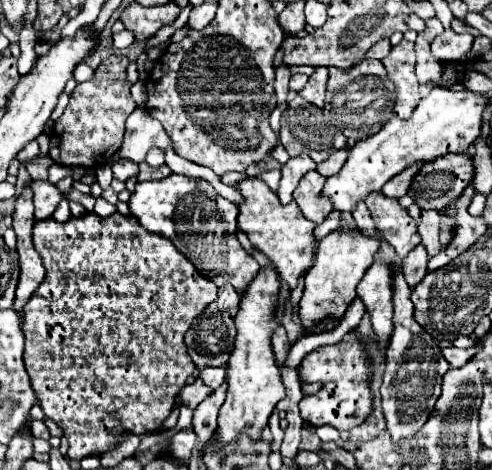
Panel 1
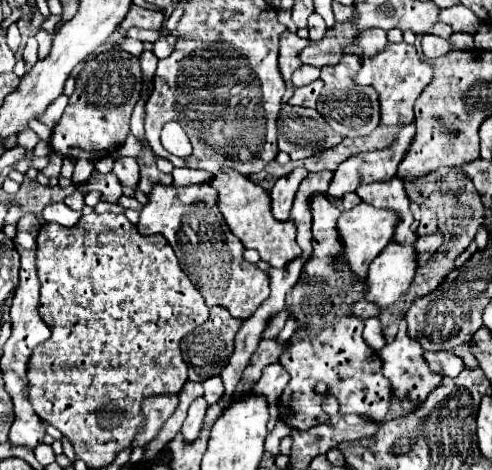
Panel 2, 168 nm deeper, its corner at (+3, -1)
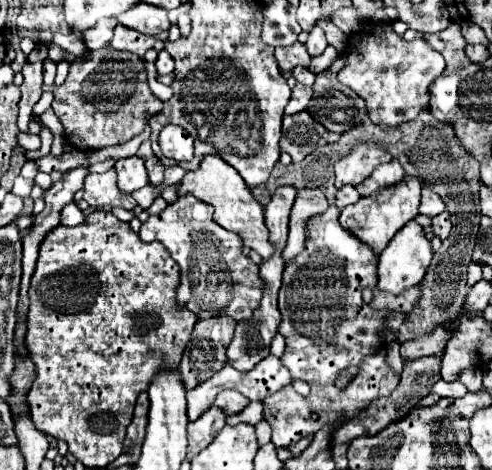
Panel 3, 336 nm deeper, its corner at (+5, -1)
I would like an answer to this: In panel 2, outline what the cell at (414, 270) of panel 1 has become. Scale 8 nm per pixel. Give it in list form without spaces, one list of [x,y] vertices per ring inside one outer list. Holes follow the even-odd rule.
[[[439,228],[433,234],[419,236],[417,242],[415,242],[415,248],[417,248],[417,254],[419,254],[419,264],[427,262],[439,250],[441,244],[443,244],[443,232]]]

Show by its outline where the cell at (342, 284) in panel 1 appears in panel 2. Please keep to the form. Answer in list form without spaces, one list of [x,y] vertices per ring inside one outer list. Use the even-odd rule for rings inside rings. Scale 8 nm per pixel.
[[[361,202],[357,208],[345,210],[337,222],[341,240],[345,246],[345,252],[339,256],[339,260],[345,260],[345,264],[351,266],[357,278],[365,278],[369,264],[391,242],[395,226],[397,226],[397,216],[393,216],[393,212],[385,212],[383,208],[373,208],[371,204],[365,204],[365,202]]]

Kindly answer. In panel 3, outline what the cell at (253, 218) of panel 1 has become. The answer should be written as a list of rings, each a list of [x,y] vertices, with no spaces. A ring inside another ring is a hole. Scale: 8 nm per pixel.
[[[205,156],[201,160],[199,170],[187,172],[181,180],[179,194],[181,196],[183,194],[193,194],[199,200],[211,204],[215,208],[215,216],[213,216],[215,222],[219,222],[225,230],[239,234],[243,238],[243,244],[249,246],[251,250],[255,250],[263,260],[267,260],[275,254],[275,244],[269,240],[269,232],[265,228],[263,206],[253,198],[253,194],[249,192],[249,186],[241,180],[239,172],[235,168],[231,168],[219,156]]]

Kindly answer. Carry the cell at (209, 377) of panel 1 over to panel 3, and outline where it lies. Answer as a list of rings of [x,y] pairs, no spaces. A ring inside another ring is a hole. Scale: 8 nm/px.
[[[223,390],[215,398],[215,406],[223,408],[227,414],[239,414],[247,404],[249,404],[249,400],[243,394],[239,394],[237,390]]]

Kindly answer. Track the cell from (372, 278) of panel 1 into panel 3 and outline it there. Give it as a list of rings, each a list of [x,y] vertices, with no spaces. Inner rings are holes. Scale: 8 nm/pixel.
[[[411,220],[411,224],[405,224],[405,228],[399,230],[399,236],[395,236],[395,240],[391,240],[391,244],[387,244],[387,248],[379,254],[379,264],[377,264],[377,288],[389,294],[401,294],[407,288],[415,286],[421,282],[421,278],[427,272],[427,266],[431,264],[431,244],[423,234],[423,228],[419,224],[415,224]]]

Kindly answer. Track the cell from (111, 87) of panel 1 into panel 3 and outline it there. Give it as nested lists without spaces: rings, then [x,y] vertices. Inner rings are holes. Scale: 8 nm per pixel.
[[[111,46],[99,48],[71,62],[67,80],[53,90],[53,112],[65,128],[65,140],[77,150],[101,150],[123,144],[145,128],[145,118],[161,110],[161,100],[147,86],[147,70],[137,54],[119,52]]]

